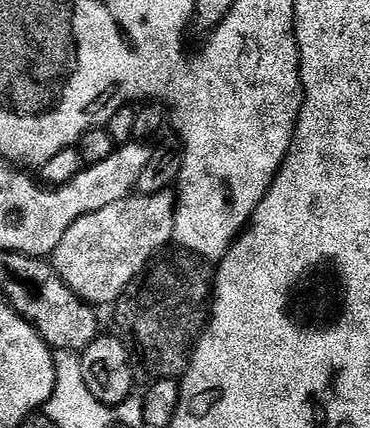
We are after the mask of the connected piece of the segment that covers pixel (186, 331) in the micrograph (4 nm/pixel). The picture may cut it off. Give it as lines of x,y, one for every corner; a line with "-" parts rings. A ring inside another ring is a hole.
164,250
144,267
142,275
124,289
114,308
118,338
127,344
151,381
182,380
187,374
213,302
212,268
189,251
171,250

